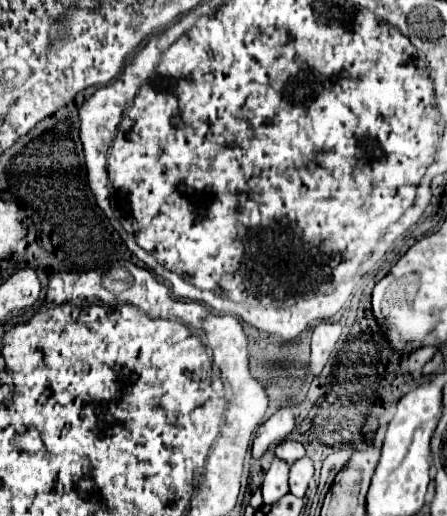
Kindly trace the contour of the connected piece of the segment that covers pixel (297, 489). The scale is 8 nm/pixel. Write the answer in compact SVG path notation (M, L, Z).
M310 458L296 460L292 464L292 468L290 468L290 492L294 496L300 496L302 498L312 476L314 476L314 466L312 466Z

